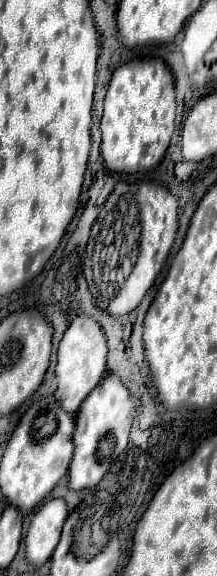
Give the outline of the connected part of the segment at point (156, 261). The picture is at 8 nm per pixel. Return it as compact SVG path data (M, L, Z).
M158 182L138 184L138 192L134 192L134 204L138 204L138 212L142 212L142 252L138 252L138 260L134 260L134 272L126 276L126 282L118 288L114 300L106 304L106 312L112 316L124 316L142 302L144 294L160 274L178 230L178 196L172 194L168 186Z

